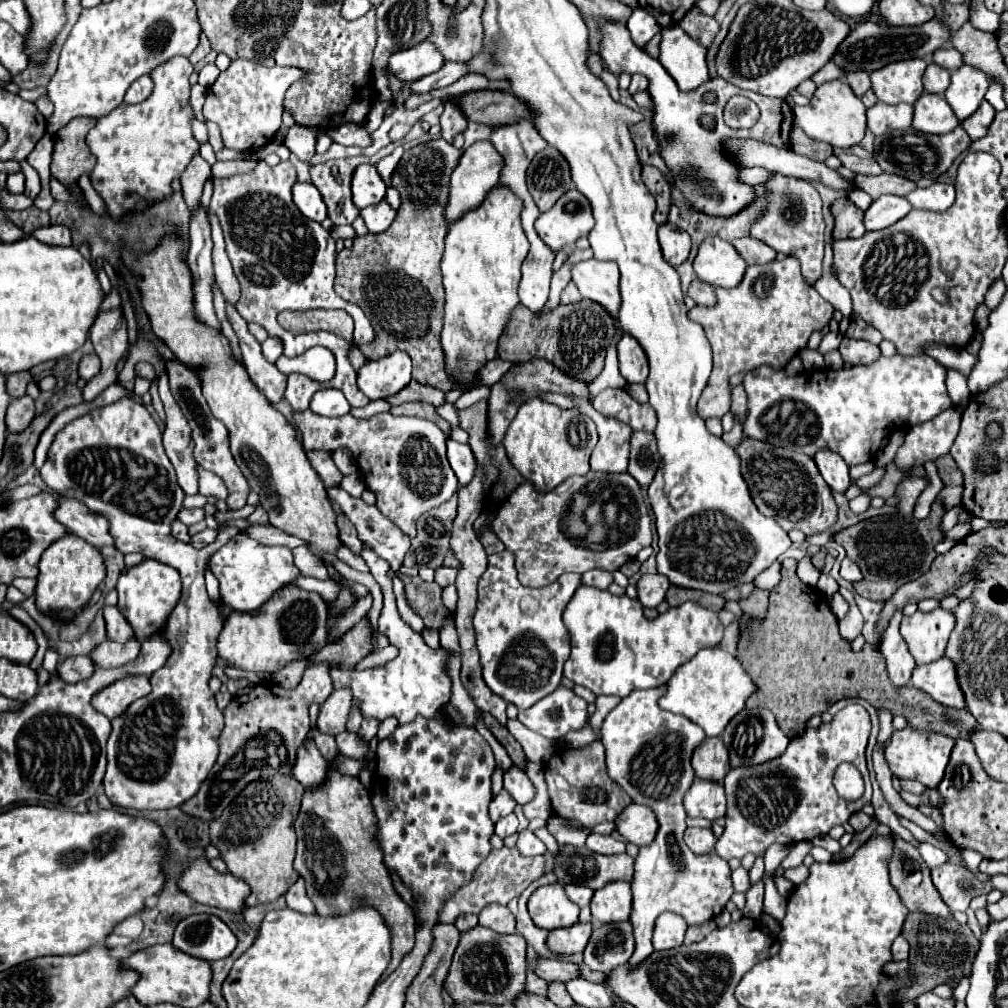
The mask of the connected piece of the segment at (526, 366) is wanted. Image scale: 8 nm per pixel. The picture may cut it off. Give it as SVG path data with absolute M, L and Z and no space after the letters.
M531 359L527 363L521 363L517 367L511 367L511 371L491 387L491 397L489 397L489 445L499 445L511 419L517 413L517 407L529 399L529 397L537 397L541 391L553 391L553 393L563 393L563 395L579 395L583 399L587 399L587 385L573 381L569 377L565 377L557 367L553 367L549 361L545 359Z

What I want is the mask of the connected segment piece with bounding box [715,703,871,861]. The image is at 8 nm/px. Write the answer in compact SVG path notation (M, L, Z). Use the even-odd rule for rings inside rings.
M851 703L841 709L833 721L793 737L781 757L761 765L733 767L723 781L727 795L727 823L715 845L715 851L725 861L733 857L743 859L747 853L765 853L771 843L793 845L799 841L809 841L817 835L827 835L835 825L845 825L853 813L861 811L861 807L871 801L871 781L865 767L865 747L869 733L871 719L867 709ZM841 763L855 765L865 779L865 793L857 801L845 801L837 797L833 775Z

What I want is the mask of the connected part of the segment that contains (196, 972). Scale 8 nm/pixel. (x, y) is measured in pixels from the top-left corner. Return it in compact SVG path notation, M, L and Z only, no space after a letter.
M171 943L151 945L141 949L131 957L123 959L123 967L135 969L141 973L139 983L133 987L133 995L141 1005L151 1007L157 1003L175 1003L183 1007L197 1007L209 999L209 985L213 981L213 969L209 961L189 957L179 949L173 949Z

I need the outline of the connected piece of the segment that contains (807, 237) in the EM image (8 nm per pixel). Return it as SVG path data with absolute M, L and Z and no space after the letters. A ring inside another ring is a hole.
M773 175L773 179L767 181L769 185L769 209L767 215L751 227L751 235L755 239L765 241L775 251L781 251L785 255L793 255L801 261L801 271L807 283L815 283L821 277L821 263L823 263L823 215L821 215L821 197L817 189L805 181L785 175Z

